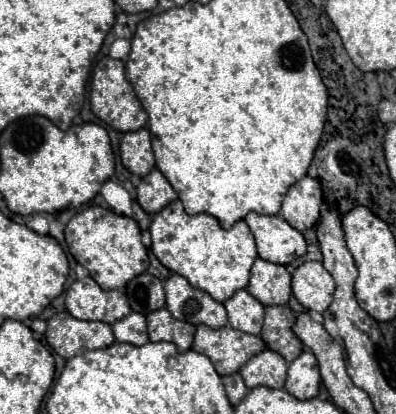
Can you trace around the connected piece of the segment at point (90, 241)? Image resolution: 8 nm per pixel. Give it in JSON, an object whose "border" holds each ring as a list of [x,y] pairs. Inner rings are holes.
{"border":[[[99,205],[79,211],[65,227],[65,241],[71,255],[81,263],[101,289],[123,289],[133,277],[147,271],[149,255],[141,243],[141,229],[135,219]]]}

